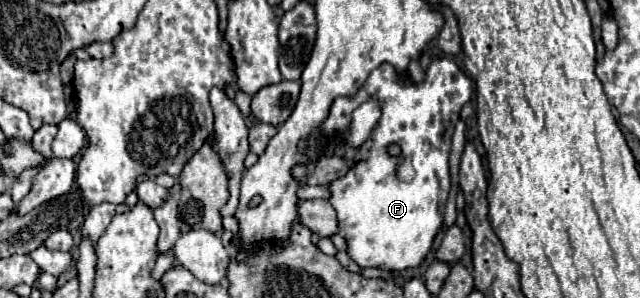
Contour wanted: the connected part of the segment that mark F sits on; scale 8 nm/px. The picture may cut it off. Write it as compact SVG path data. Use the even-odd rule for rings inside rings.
M441 58L435 60L425 76L423 84L413 84L409 78L401 78L395 74L393 66L381 64L375 68L363 88L357 92L353 98L337 98L331 106L329 118L325 120L323 132L325 134L335 134L343 132L349 124L349 114L353 108L367 98L377 98L381 102L381 120L373 128L371 142L367 148L359 150L357 162L355 162L355 148L347 146L337 146L331 148L329 154L339 154L349 158L355 166L345 174L345 178L339 178L329 184L331 198L329 202L333 204L339 220L339 234L347 240L349 256L361 266L361 268L383 268L391 272L403 272L407 268L415 268L423 262L427 252L433 246L433 240L441 228L443 212L441 212L441 200L439 192L441 188L449 188L449 150L451 150L451 136L455 130L455 124L460 119L460 111L467 100L471 98L471 80L457 68L455 62ZM387 144L399 144L401 146L401 156L389 156L387 154ZM405 164L411 164L413 168L413 178L405 180L401 178L401 168Z

